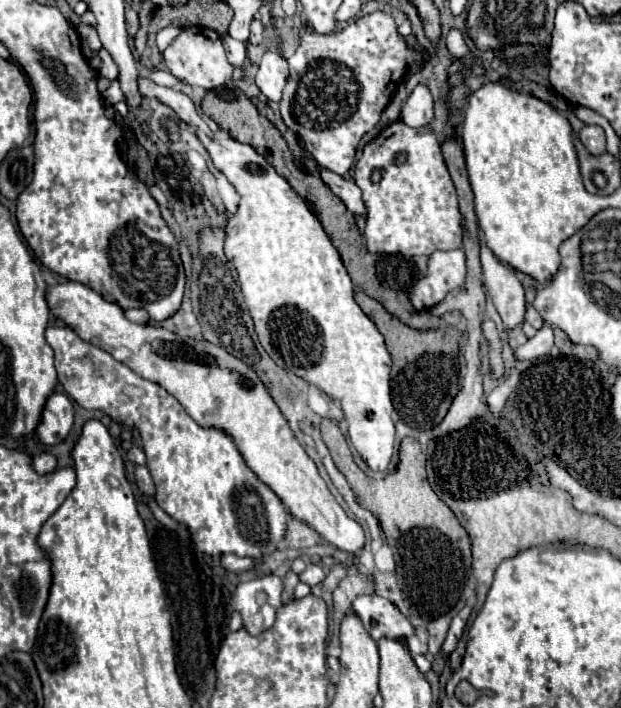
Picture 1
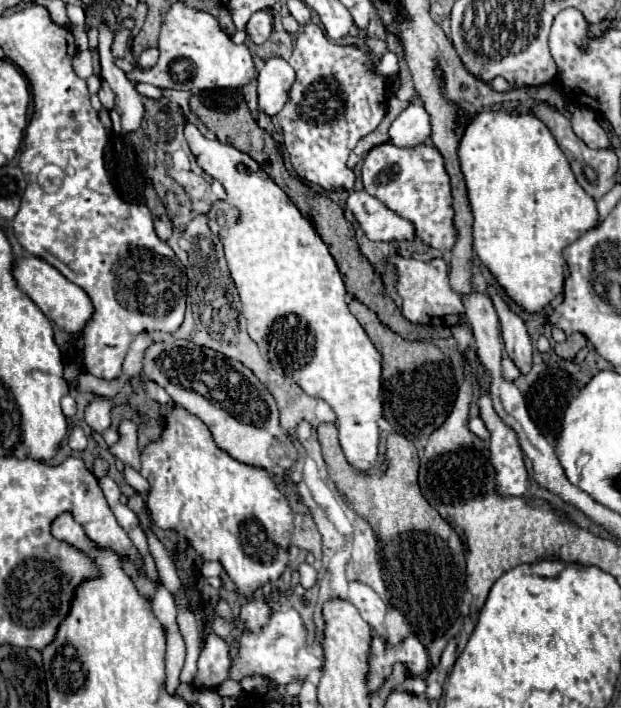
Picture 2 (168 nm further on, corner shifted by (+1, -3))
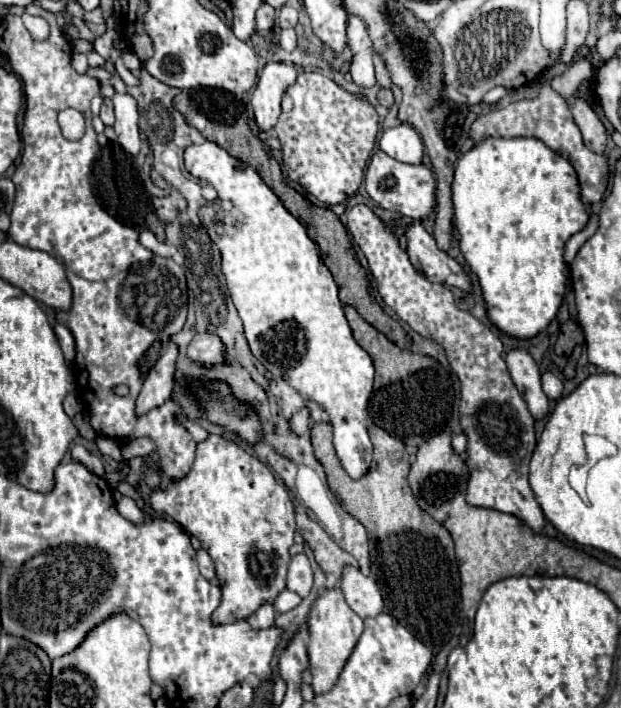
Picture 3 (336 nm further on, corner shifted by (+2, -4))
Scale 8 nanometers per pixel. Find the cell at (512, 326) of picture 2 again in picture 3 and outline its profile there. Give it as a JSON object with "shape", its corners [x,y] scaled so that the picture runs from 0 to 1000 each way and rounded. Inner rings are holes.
{"shape":[[[839,493],[820,496],[816,518],[820,518],[820,530],[823,530],[829,547],[836,549],[836,555],[842,558],[855,586],[865,595],[878,592],[884,583],[884,564],[871,549],[871,527],[868,527],[868,518],[858,510],[858,504]]]}

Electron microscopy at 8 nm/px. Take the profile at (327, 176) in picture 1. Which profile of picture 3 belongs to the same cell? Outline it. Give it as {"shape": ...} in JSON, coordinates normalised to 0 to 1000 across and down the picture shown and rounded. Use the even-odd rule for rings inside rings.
{"shape":[[[665,315],[655,321],[655,338],[655,352],[662,360],[659,366],[678,388],[684,388],[697,400],[720,400],[739,405],[749,417],[755,417],[758,397],[749,380],[700,346],[700,338],[684,326],[678,315]]]}

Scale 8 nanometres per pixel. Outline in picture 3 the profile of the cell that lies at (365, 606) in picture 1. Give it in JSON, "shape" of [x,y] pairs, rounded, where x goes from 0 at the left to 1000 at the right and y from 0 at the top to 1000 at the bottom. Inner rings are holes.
{"shape":[[[552,801],[549,832],[556,838],[559,855],[581,871],[604,871],[617,863],[617,843],[601,818],[588,815],[575,801]]]}

